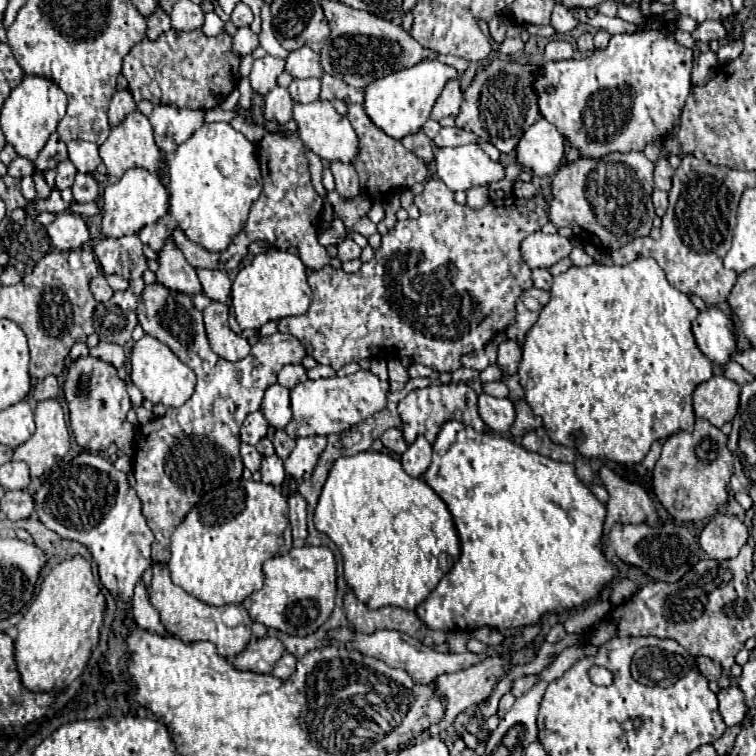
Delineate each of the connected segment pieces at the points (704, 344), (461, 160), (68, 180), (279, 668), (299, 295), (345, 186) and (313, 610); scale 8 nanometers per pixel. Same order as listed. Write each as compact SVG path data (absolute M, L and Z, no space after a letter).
M707 306L693 320L693 336L699 350L715 364L725 364L735 350L733 322L717 306Z
M465 144L457 148L437 148L435 152L437 176L449 190L469 190L473 186L493 184L505 178L503 166L491 162L489 156L477 144Z
M69 160L61 162L61 164L57 166L55 188L57 188L59 192L61 192L61 190L65 190L65 188L69 188L69 186L73 184L73 180L75 180L75 174L77 174L77 170L75 170L75 166L73 166Z
M285 652L279 660L277 660L277 664L275 664L275 668L273 668L273 676L277 676L277 678L289 678L293 672L295 672L295 656L290 654L289 652Z
M269 250L251 258L233 280L231 288L231 308L235 312L237 324L247 328L261 328L267 322L277 322L285 316L305 314L309 308L311 288L307 284L305 264L299 256L285 250Z
M331 162L331 172L335 176L335 184L337 184L337 192L343 198L353 198L357 194L361 194L359 190L359 180L357 180L357 172L353 168L353 164L343 164L343 162Z
M305 544L301 548L291 548L289 554L267 560L263 564L263 574L263 588L243 600L243 606L253 622L261 622L267 628L277 628L287 634L307 636L331 616L337 592L337 562L327 546Z

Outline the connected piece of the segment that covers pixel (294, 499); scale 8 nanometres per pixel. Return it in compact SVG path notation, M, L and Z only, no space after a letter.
M301 494L289 496L289 522L293 528L293 538L307 536L307 502Z

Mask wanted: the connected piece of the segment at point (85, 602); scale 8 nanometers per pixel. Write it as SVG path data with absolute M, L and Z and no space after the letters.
M83 556L65 558L43 578L41 588L17 624L15 660L23 686L31 692L49 692L53 686L67 688L85 668L99 644L105 616L105 596L95 580L93 566Z

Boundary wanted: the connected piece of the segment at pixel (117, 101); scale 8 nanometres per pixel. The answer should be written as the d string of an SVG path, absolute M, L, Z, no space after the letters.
M117 90L113 94L113 100L109 104L109 124L111 126L117 126L129 112L133 112L137 106L135 106L135 100L131 96L129 90Z

